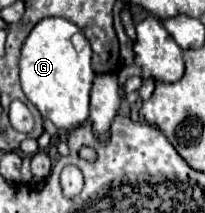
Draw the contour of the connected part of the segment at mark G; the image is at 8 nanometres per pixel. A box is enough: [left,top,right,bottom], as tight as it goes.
[22,18,94,128]

